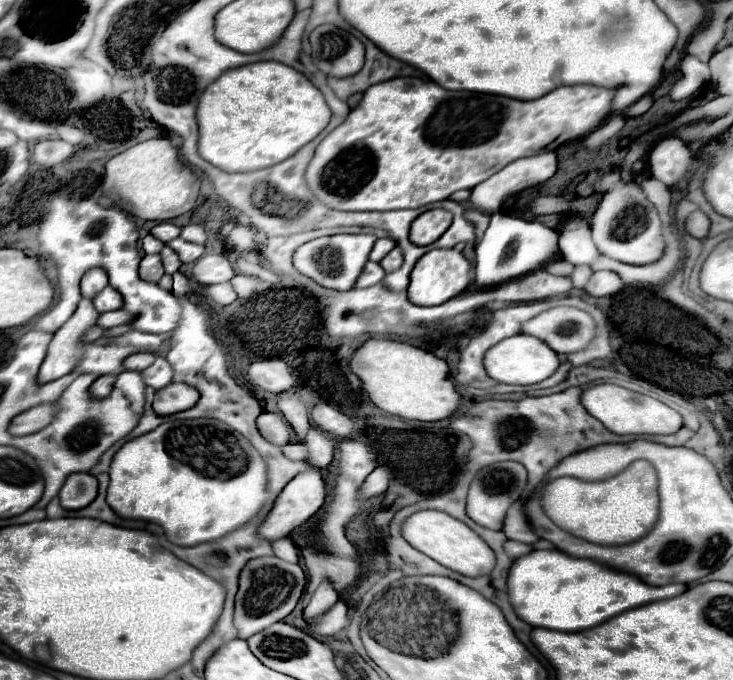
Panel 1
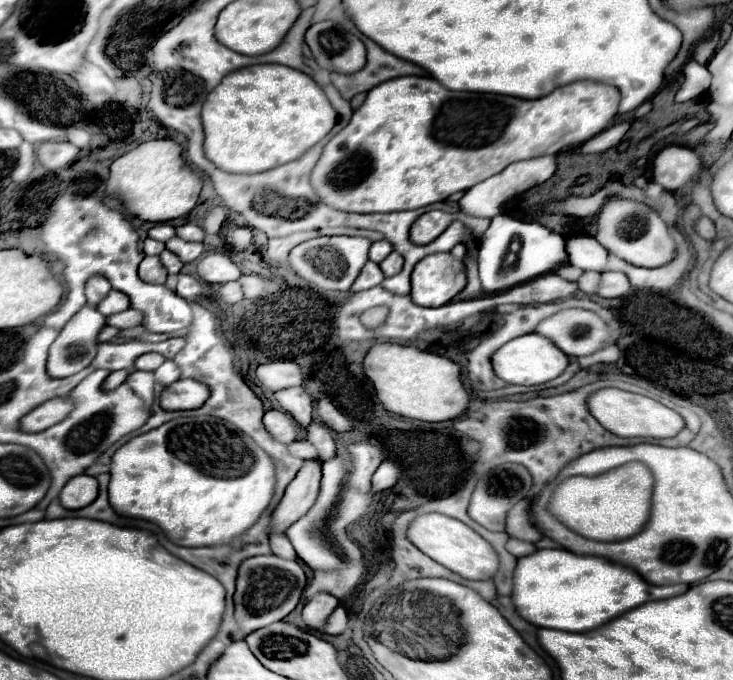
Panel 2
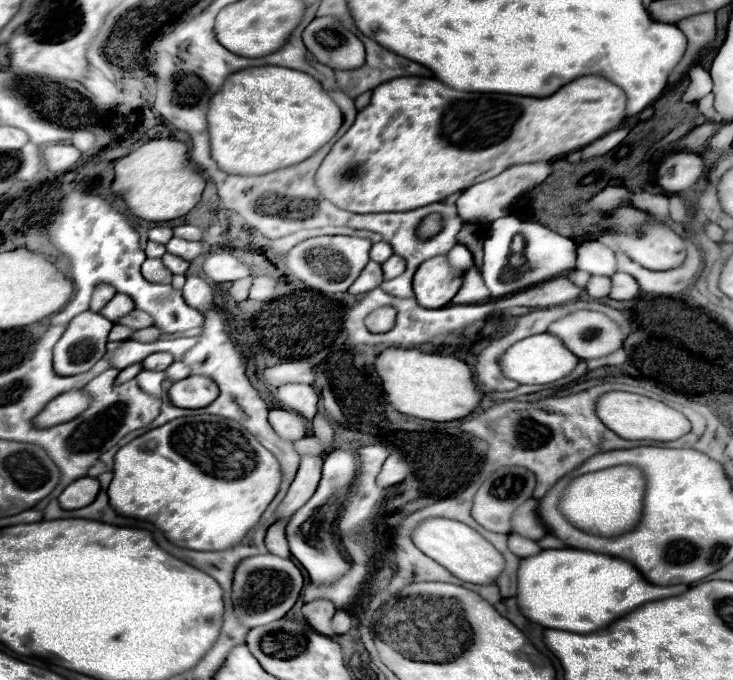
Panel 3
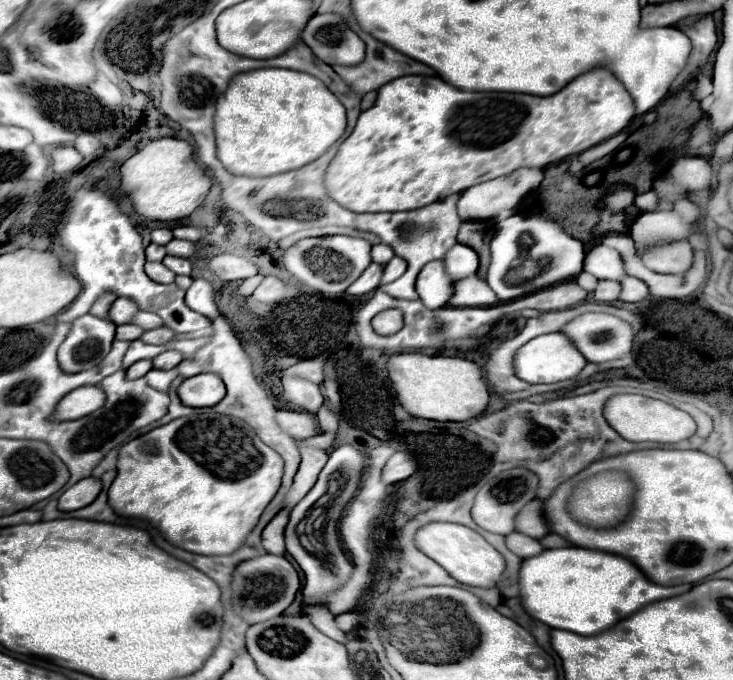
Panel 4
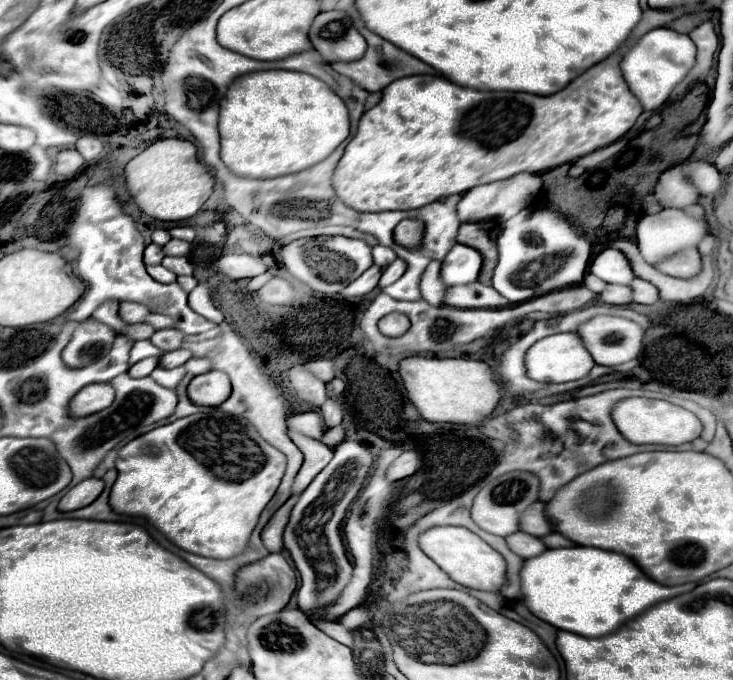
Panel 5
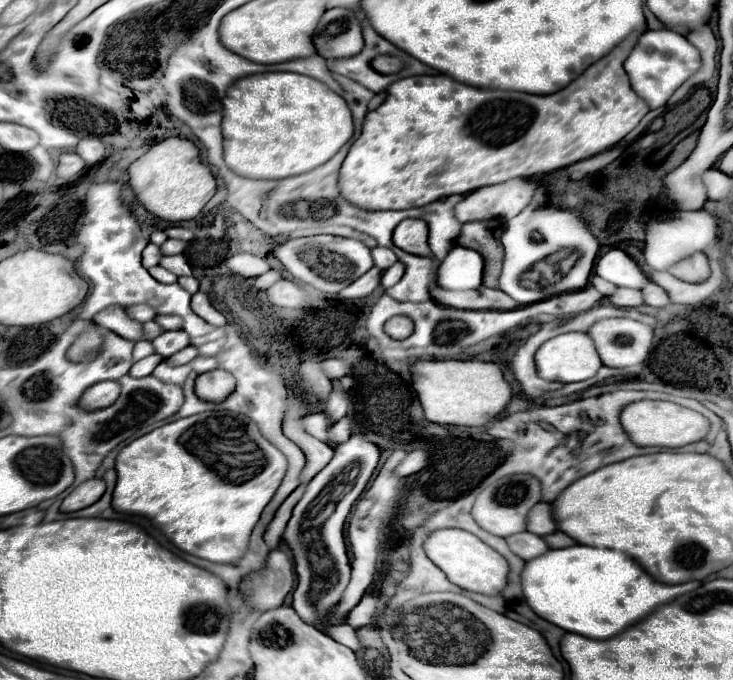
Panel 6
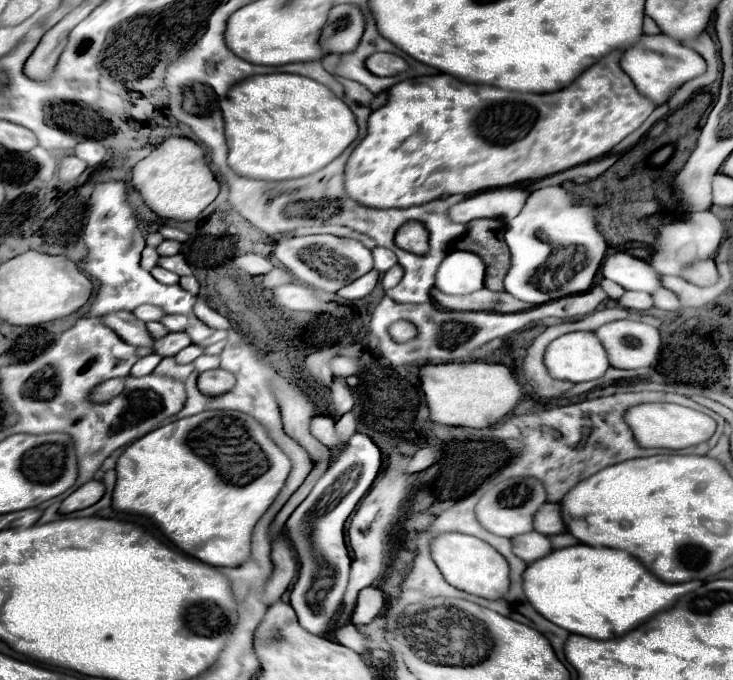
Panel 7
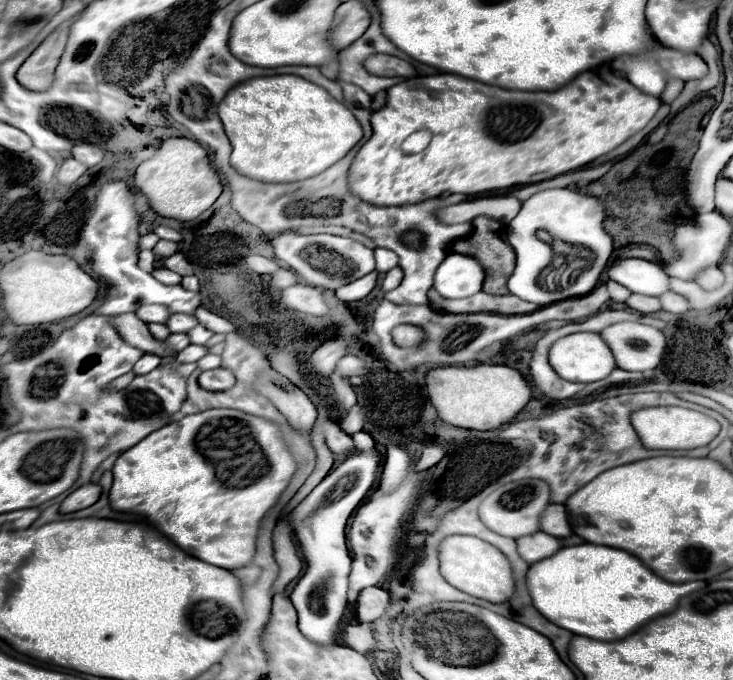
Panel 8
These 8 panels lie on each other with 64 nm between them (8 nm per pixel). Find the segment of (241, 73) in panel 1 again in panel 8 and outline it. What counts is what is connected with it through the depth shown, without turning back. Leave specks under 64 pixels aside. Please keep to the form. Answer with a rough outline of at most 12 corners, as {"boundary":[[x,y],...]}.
{"boundary":[[292,74],[218,104],[230,164],[296,182],[362,138],[354,114]]}

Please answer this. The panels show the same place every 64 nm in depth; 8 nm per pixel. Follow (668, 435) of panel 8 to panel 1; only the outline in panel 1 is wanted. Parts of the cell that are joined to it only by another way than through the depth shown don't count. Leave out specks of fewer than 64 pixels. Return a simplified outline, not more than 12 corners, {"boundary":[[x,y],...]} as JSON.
{"boundary":[[584,390],[584,408],[614,434],[676,434],[682,416],[632,390]]}

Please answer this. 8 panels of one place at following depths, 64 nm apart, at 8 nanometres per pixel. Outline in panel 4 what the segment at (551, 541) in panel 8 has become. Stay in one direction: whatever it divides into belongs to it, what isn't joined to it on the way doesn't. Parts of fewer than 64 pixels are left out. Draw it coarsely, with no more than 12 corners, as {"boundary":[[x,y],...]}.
{"boundary":[[526,534],[506,536],[508,548],[520,558],[538,556],[542,544]]}

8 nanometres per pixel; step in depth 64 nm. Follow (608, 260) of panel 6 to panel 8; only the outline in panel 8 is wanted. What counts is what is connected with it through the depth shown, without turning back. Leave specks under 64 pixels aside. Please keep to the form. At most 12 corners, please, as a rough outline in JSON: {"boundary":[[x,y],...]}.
{"boundary":[[616,260],[610,280],[630,292],[662,296],[670,278],[658,262]]}

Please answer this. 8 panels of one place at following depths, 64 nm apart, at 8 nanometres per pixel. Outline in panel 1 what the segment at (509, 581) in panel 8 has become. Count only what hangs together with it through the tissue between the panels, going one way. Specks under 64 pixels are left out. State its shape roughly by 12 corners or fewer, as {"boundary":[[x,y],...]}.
{"boundary":[[422,510],[402,526],[416,550],[468,578],[494,550],[466,524]]}

